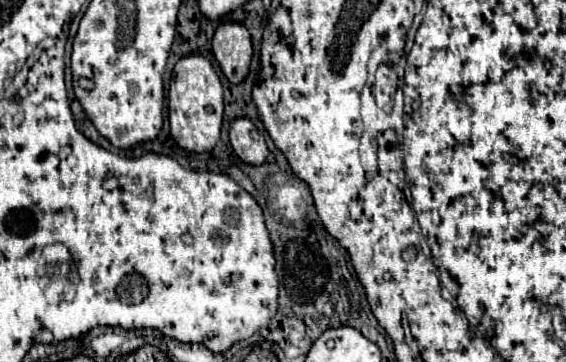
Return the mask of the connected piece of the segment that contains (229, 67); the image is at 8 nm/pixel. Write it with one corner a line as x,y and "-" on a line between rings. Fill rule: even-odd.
223,22
213,36
213,54
221,64
225,78
239,84
249,74
253,56
249,30
239,22

